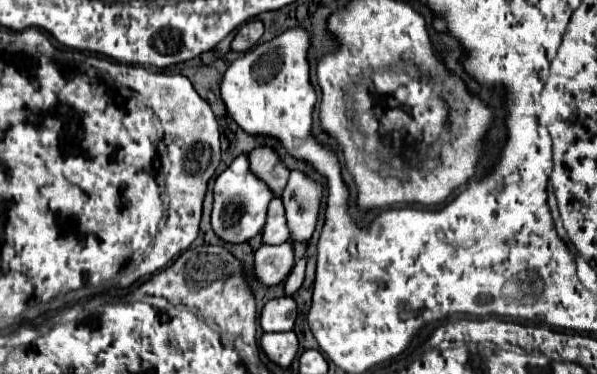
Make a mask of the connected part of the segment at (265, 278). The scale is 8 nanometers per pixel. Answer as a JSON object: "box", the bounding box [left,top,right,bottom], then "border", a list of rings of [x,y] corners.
{"box":[254,241,294,287],"border":[[[286,241],[282,245],[262,245],[254,251],[254,277],[264,287],[280,285],[294,265],[292,245]]]}

